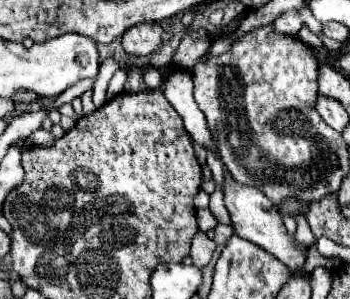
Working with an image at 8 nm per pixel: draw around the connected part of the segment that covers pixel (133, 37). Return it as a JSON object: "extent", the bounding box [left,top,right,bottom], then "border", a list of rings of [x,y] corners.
{"extent":[122,23,162,55],"border":[[[140,23],[122,35],[122,47],[128,55],[150,55],[162,43],[160,23]]]}

